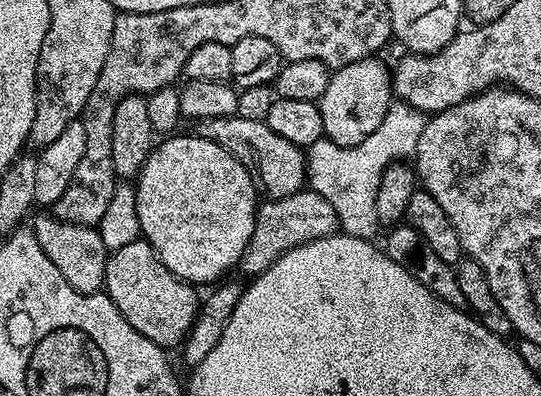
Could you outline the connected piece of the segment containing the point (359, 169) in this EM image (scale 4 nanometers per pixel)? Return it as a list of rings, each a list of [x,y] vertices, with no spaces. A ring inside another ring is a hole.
[[[395,100],[380,127],[361,143],[343,146],[322,137],[308,147],[305,154],[308,187],[333,206],[344,233],[369,240],[378,232],[377,190],[380,188],[381,176],[391,162],[406,161],[414,155],[425,122],[422,111]]]

